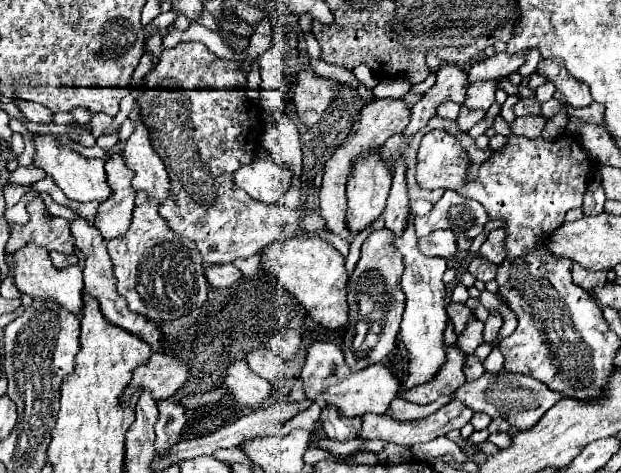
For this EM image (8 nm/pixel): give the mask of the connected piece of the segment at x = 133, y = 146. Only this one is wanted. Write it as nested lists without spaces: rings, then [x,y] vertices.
[[[138,99],[134,103],[134,109],[130,111],[128,119],[134,123],[134,131],[124,145],[122,157],[124,157],[126,167],[134,171],[132,187],[136,191],[140,191],[140,189],[146,191],[150,199],[162,201],[168,197],[170,179],[168,179],[168,173],[166,173],[162,159],[158,157],[158,153],[154,151],[154,147],[150,143],[148,129],[140,117]]]

